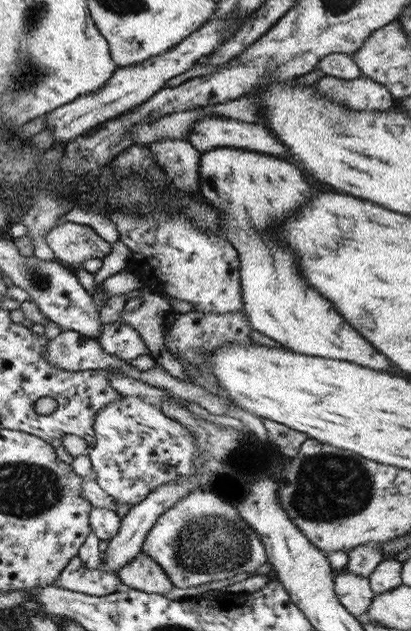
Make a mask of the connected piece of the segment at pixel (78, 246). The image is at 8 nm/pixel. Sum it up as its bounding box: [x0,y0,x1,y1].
[44,221,111,268]

